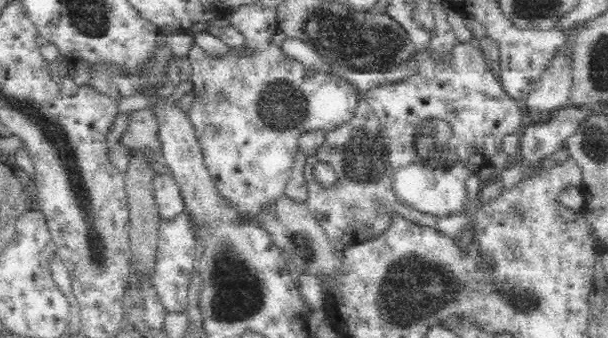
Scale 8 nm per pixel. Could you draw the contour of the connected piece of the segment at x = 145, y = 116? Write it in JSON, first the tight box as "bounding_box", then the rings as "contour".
{"bounding_box":[117,108,163,160],"contour":[[[137,108],[137,110],[129,110],[127,113],[127,128],[121,132],[117,144],[125,146],[125,148],[141,148],[141,146],[152,146],[156,148],[157,160],[163,159],[161,154],[159,139],[157,138],[157,124],[149,110]]]}

